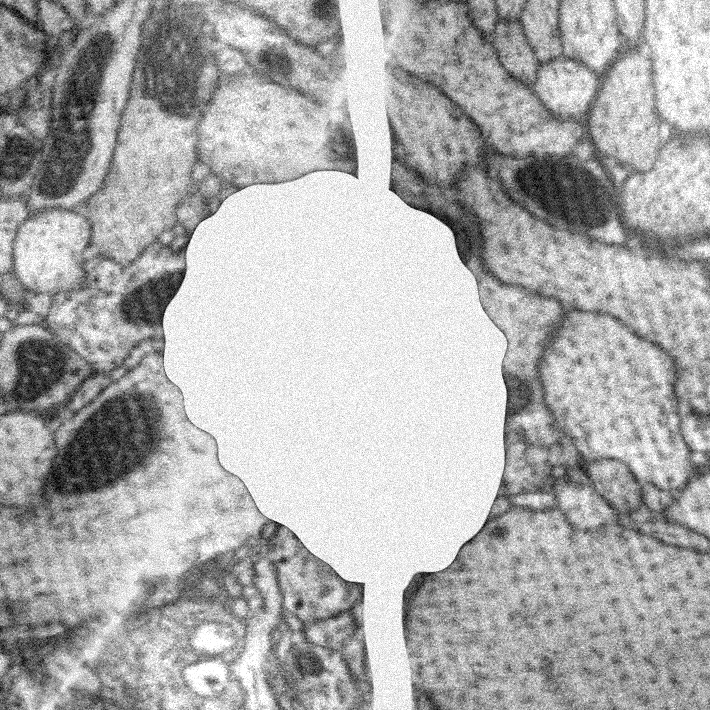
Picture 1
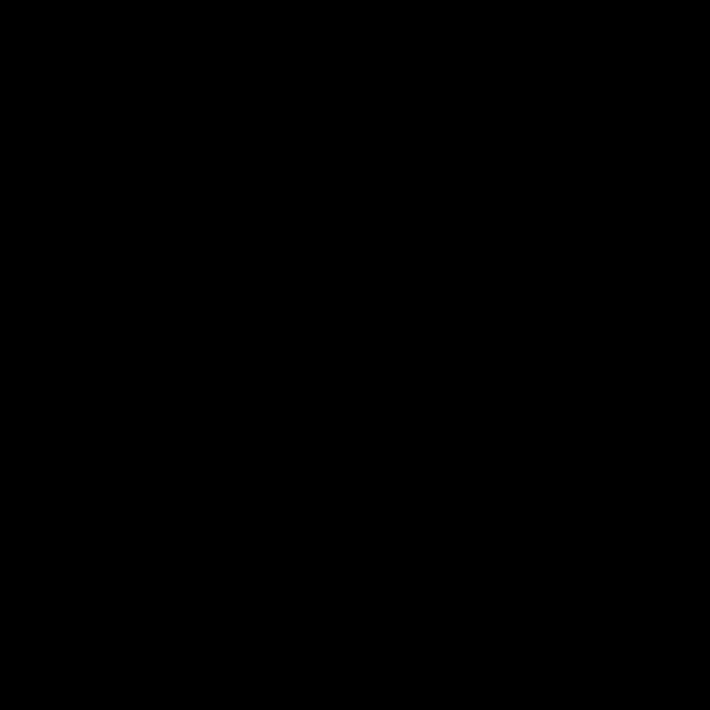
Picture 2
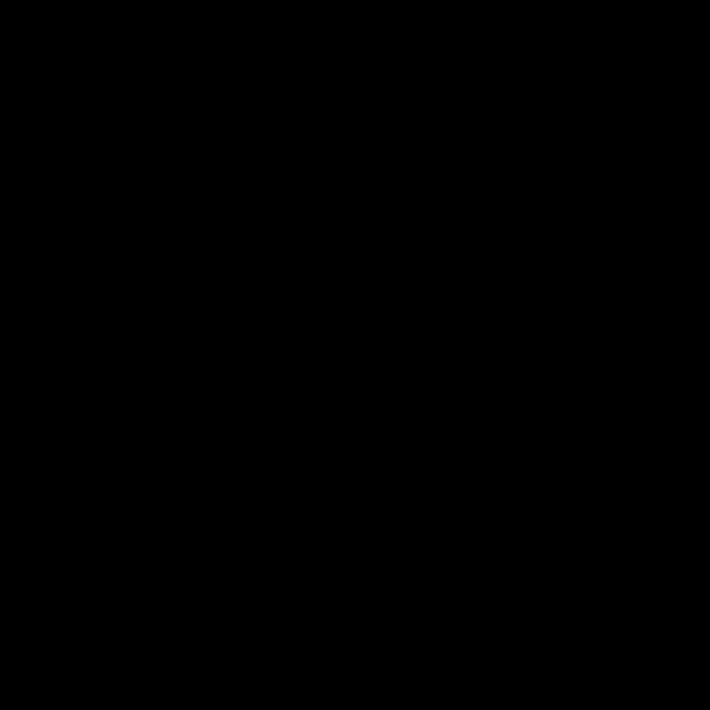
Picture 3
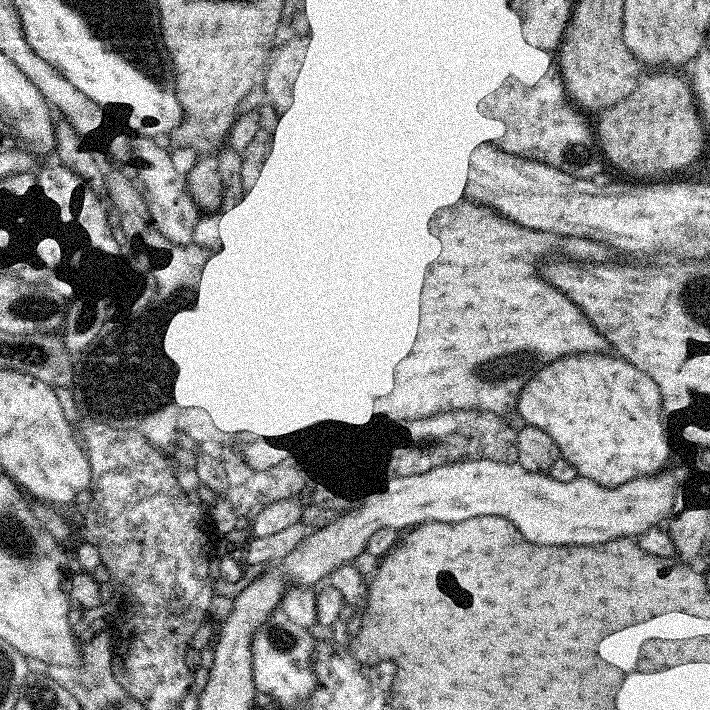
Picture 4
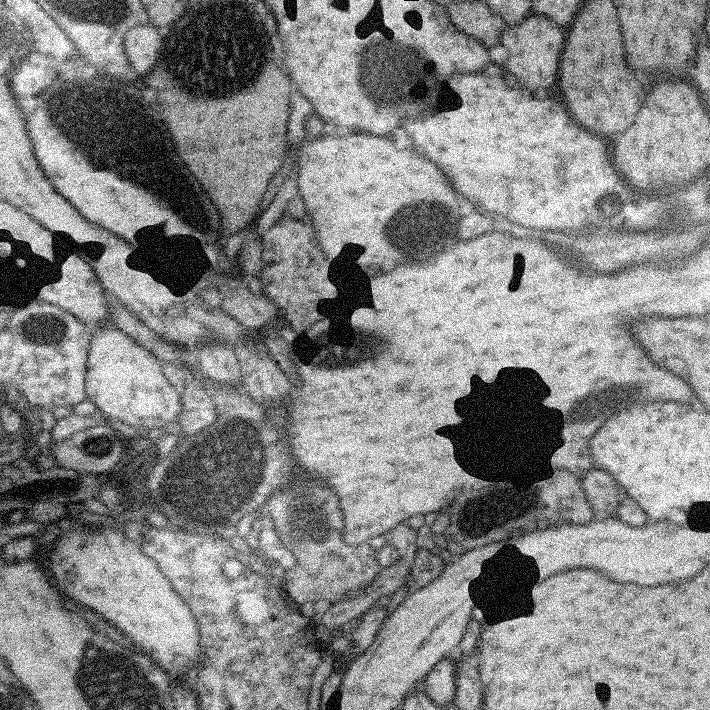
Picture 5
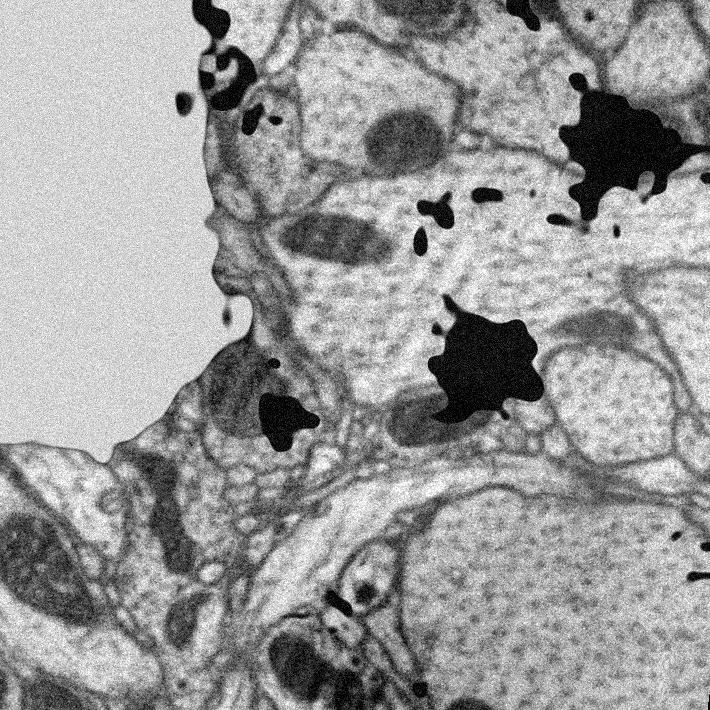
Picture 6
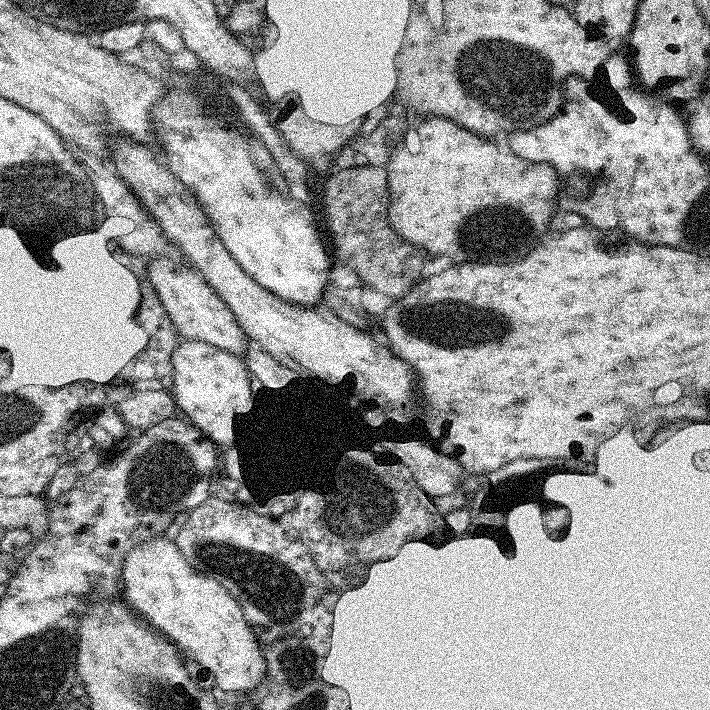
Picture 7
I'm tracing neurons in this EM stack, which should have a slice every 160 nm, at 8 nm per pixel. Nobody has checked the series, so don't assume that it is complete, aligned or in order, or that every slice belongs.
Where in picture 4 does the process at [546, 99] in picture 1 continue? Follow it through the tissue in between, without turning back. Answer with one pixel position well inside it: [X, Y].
[538, 15]

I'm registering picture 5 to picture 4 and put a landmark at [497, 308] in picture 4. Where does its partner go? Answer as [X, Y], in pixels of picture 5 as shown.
[542, 365]

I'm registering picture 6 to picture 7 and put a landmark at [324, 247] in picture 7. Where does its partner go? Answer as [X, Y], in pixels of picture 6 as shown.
[243, 161]

